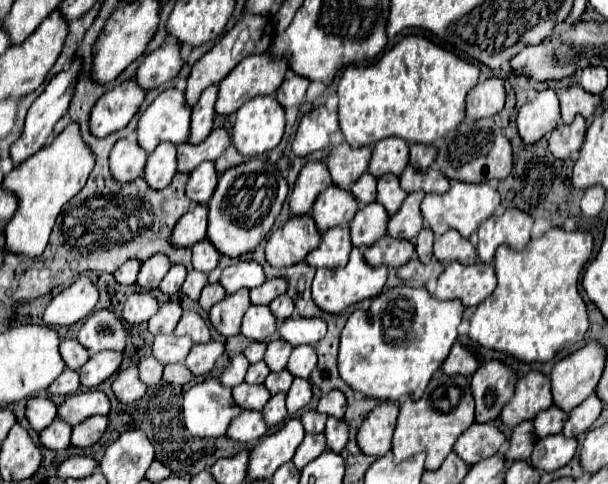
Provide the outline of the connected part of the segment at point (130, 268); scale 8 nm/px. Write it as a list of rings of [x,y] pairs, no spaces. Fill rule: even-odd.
[[[125,261],[125,265],[121,265],[121,267],[113,273],[113,277],[115,277],[115,281],[121,283],[121,285],[133,285],[135,279],[137,279],[139,267],[141,267],[139,261]]]

